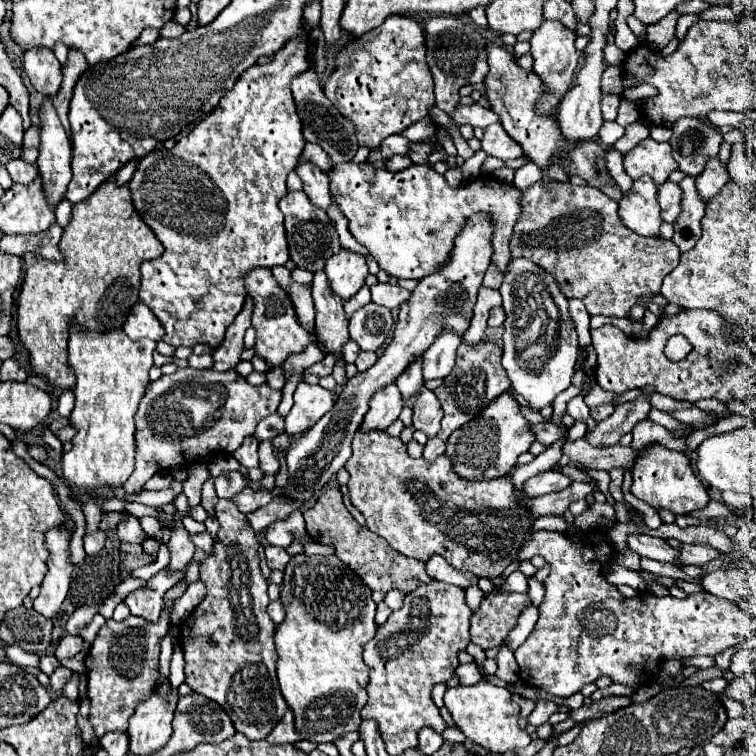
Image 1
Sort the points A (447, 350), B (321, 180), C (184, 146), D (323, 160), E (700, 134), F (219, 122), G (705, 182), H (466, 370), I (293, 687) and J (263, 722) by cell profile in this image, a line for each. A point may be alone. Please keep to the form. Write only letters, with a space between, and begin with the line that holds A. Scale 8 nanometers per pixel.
A
B
C F
D
E
G
H
I
J

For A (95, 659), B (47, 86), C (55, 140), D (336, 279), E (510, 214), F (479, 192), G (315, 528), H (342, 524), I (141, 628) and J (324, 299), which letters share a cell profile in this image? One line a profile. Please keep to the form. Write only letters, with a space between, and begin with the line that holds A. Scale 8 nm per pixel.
A I
B
C
D
E F
G H
J

